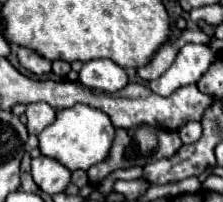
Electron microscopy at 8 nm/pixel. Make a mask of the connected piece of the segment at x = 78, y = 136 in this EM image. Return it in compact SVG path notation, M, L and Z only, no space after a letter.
M77 103L69 109L61 109L57 113L55 123L51 123L49 127L45 127L45 131L41 131L39 149L43 155L57 159L69 171L77 171L77 169L87 171L91 165L105 159L105 155L111 149L113 137L115 137L115 127L113 127L109 115L105 115L103 111L99 111L95 107Z

